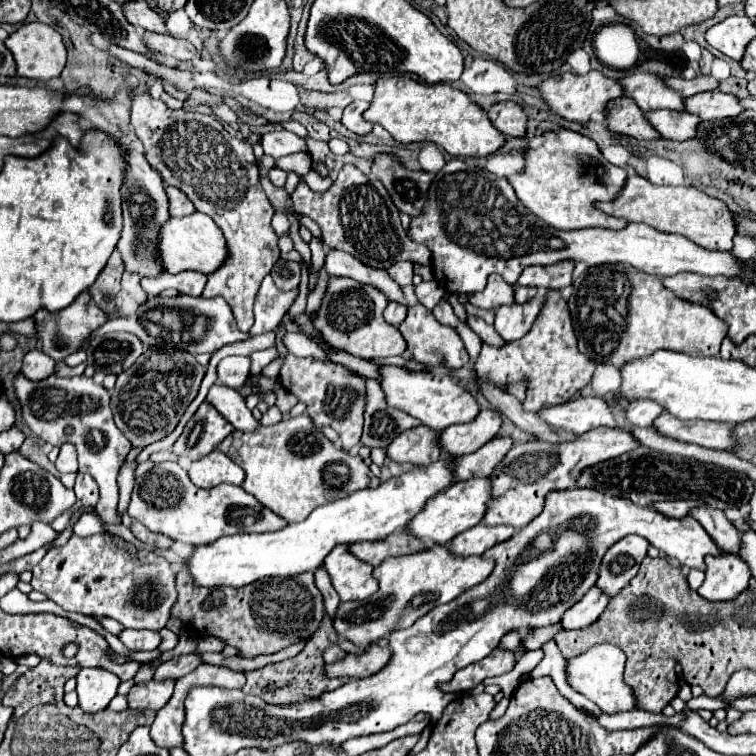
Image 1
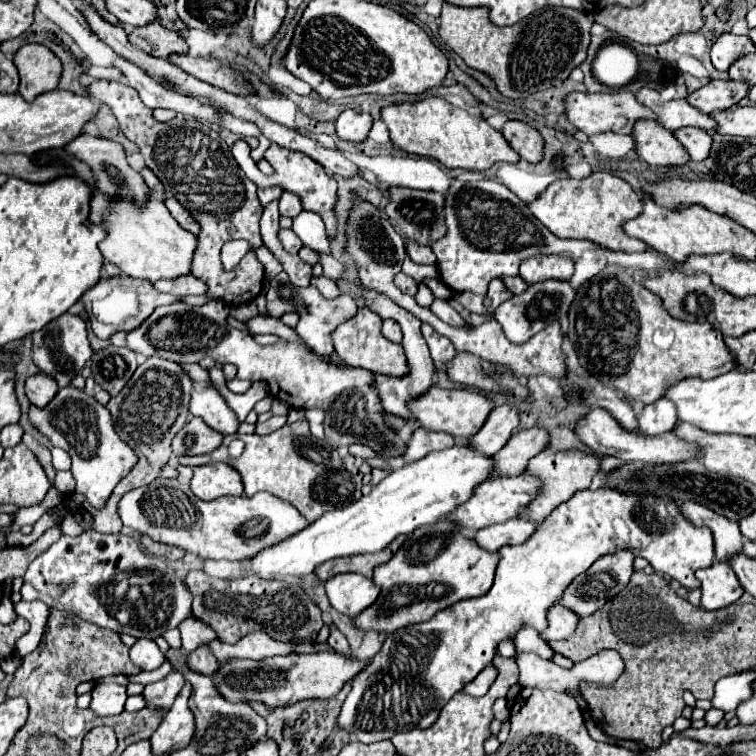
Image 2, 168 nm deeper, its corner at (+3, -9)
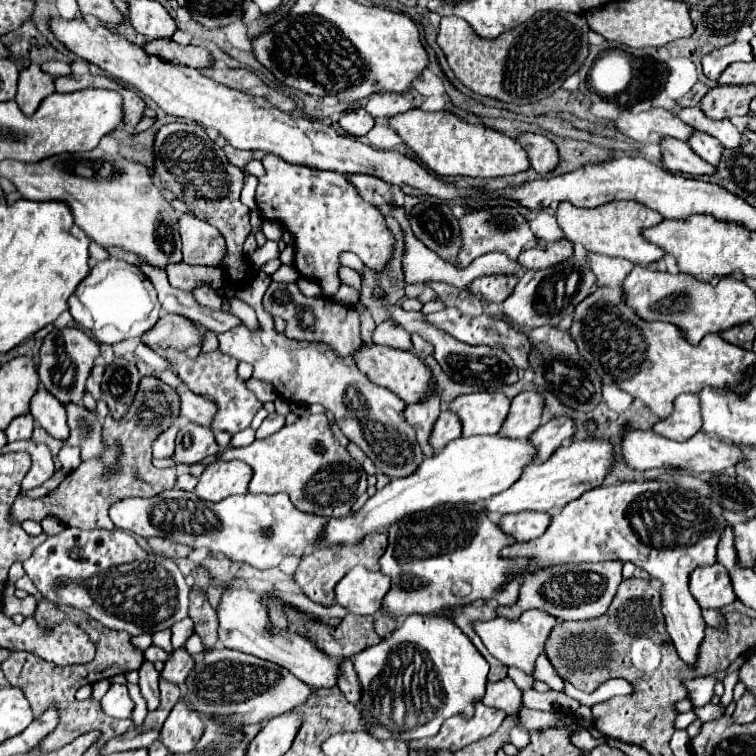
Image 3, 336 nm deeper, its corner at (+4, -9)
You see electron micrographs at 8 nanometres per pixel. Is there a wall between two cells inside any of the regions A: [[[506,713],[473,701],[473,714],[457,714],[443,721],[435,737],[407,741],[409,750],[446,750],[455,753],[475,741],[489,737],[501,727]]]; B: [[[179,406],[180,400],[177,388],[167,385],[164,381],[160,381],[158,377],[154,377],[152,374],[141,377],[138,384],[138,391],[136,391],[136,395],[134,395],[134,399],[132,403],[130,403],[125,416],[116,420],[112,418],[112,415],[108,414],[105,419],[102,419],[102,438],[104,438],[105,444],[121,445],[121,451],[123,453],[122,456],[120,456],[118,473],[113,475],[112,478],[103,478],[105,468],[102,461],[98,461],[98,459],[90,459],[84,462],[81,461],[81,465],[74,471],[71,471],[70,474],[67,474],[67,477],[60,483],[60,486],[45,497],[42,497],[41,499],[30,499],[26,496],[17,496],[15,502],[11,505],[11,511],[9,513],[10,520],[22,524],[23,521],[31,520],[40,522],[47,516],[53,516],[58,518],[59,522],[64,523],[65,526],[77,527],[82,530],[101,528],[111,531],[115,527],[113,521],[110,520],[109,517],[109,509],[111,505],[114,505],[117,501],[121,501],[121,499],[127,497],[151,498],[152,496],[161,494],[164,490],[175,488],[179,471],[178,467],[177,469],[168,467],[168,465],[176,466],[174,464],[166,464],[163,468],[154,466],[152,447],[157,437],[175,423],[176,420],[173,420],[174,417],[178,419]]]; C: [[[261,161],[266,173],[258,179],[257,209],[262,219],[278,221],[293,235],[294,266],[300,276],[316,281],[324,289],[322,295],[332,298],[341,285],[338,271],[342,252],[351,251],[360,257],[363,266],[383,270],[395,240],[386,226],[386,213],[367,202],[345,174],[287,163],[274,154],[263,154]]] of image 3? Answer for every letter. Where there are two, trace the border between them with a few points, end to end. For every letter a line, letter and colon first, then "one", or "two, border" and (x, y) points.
A: one
B: one
C: one

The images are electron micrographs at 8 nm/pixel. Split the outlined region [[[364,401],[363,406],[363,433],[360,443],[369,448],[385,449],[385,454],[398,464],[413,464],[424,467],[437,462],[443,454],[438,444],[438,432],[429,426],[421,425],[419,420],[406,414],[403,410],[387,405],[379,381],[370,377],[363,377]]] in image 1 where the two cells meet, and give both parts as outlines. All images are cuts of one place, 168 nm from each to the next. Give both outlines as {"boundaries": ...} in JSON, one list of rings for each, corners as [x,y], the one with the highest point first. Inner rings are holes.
{"boundaries":[[[[363,377],[363,433],[360,443],[369,448],[387,448],[401,433],[420,425],[419,420],[403,410],[387,405],[379,381]]],[[[420,424],[394,438],[394,441],[385,448],[385,454],[398,464],[424,467],[437,462],[443,452],[438,444],[438,432]]]]}

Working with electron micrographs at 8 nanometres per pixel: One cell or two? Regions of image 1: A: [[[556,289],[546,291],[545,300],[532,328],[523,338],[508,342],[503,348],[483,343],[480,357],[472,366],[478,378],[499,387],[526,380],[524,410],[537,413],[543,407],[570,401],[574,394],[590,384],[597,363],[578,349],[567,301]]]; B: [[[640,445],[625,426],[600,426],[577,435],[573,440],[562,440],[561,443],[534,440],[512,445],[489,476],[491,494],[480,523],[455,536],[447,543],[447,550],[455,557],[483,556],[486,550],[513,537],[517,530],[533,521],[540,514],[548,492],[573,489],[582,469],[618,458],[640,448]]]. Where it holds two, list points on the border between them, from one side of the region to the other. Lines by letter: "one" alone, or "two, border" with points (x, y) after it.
A: one
B: two, border (479, 523), (484, 525), (510, 525), (516, 531)

